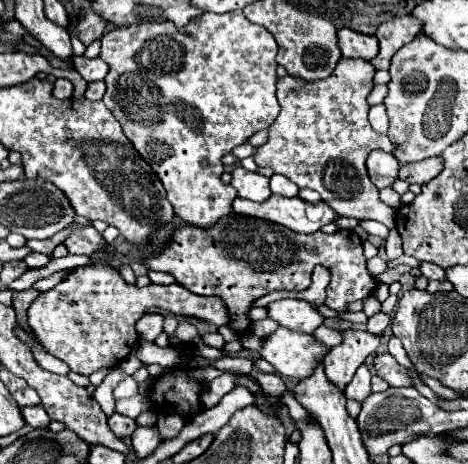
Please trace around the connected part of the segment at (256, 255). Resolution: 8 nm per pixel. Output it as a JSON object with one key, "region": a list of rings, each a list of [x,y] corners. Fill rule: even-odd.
{"region":[[[237,213],[219,219],[219,223],[215,223],[209,229],[193,227],[189,223],[179,225],[175,229],[173,237],[167,241],[167,245],[161,251],[157,251],[155,255],[151,255],[145,263],[151,271],[171,273],[179,285],[183,285],[185,289],[189,289],[195,295],[221,297],[229,311],[229,327],[239,335],[251,333],[249,309],[253,307],[255,299],[259,299],[267,293],[279,291],[279,289],[289,289],[289,291],[291,289],[295,289],[295,291],[307,289],[311,285],[311,273],[317,265],[327,267],[331,273],[331,283],[327,287],[327,307],[331,307],[335,311],[345,311],[347,303],[365,299],[377,289],[377,279],[373,277],[373,281],[371,281],[371,273],[367,271],[367,259],[363,255],[363,243],[355,231],[341,229],[331,235],[327,235],[323,231],[317,231],[315,235],[299,235],[299,233],[279,227],[271,221],[263,221],[257,217],[245,217],[245,215],[237,215]]]}

